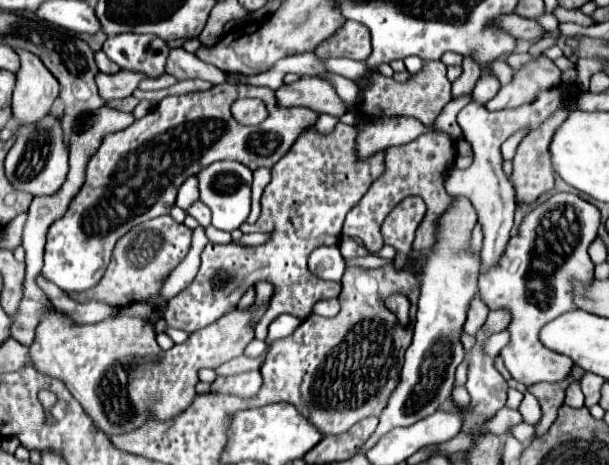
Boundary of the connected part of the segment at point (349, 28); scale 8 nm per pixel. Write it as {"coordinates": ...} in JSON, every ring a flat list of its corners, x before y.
{"coordinates":[[347,20,335,34,317,46,317,56,345,56,353,60,365,60,371,54,369,30,363,24]]}

